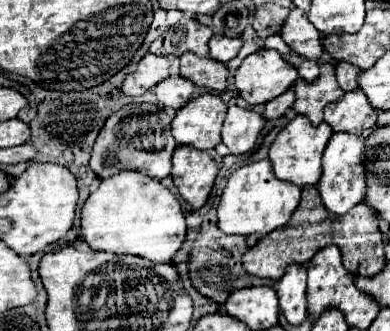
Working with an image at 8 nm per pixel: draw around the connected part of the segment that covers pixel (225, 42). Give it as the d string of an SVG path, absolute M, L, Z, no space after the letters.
M213 35L209 39L209 55L219 63L229 63L233 57L237 57L241 45L243 41L239 37L231 39L225 35Z

